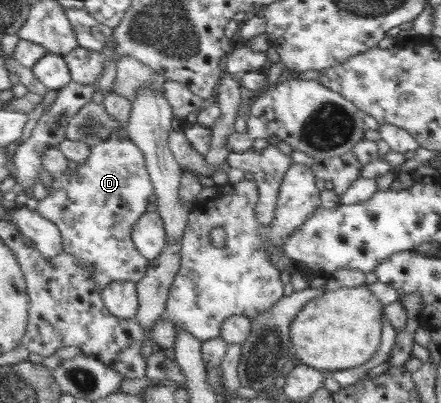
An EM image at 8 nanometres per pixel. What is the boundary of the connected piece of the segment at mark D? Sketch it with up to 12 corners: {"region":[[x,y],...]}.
{"region":[[112,135],[48,188],[57,225],[99,292],[150,259],[132,231],[155,194],[146,156]]}

